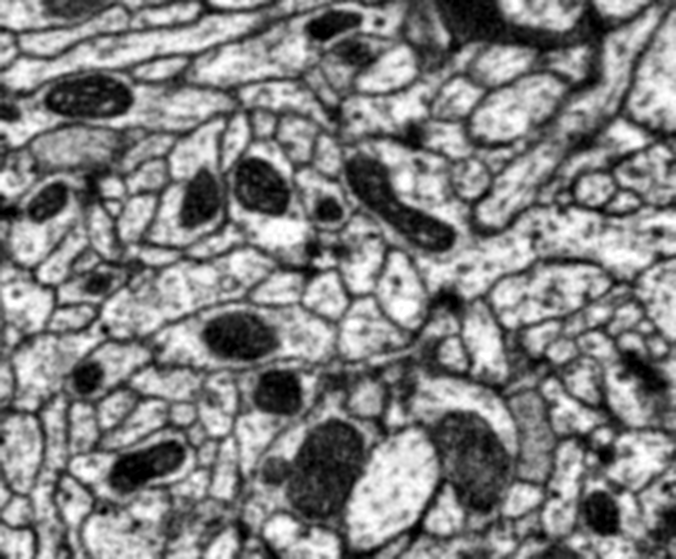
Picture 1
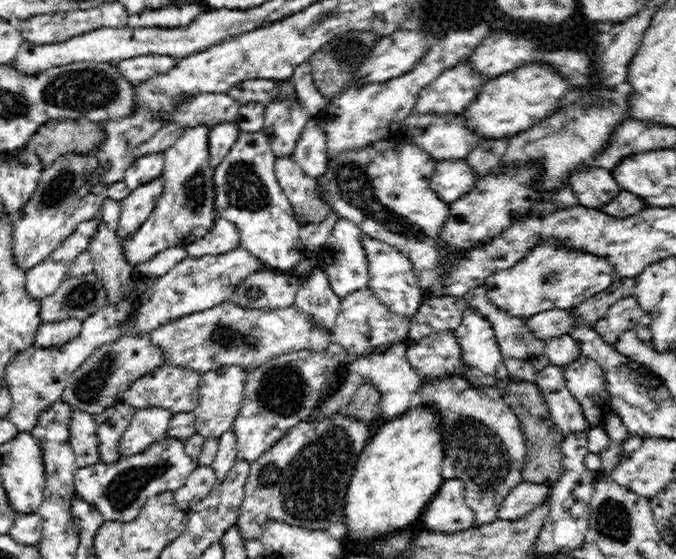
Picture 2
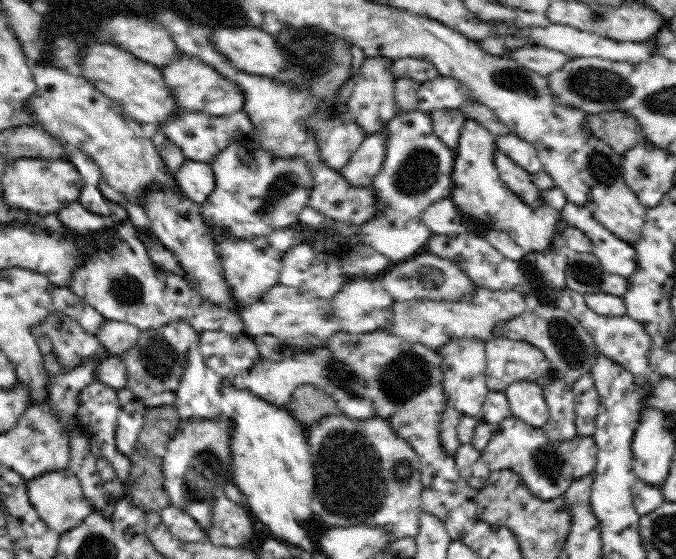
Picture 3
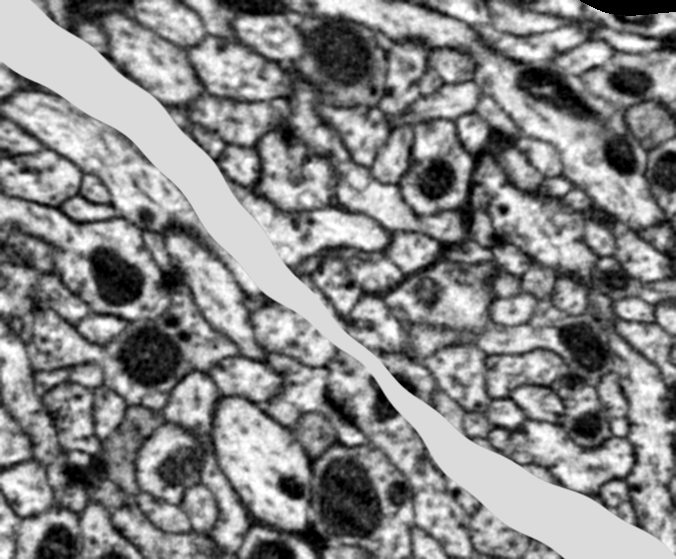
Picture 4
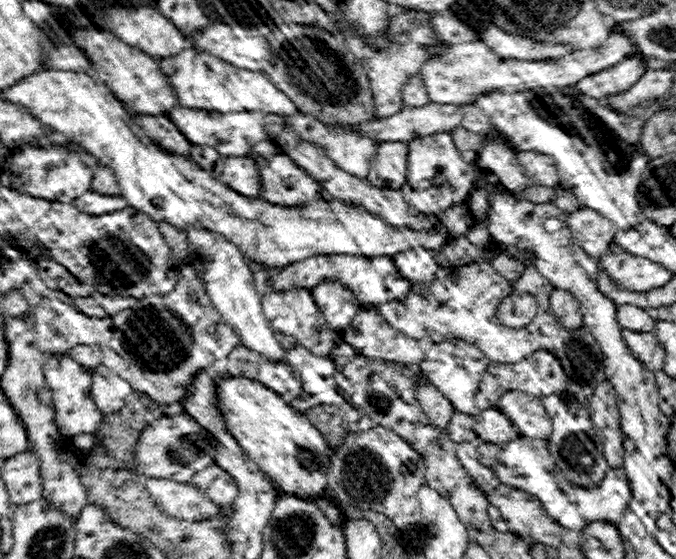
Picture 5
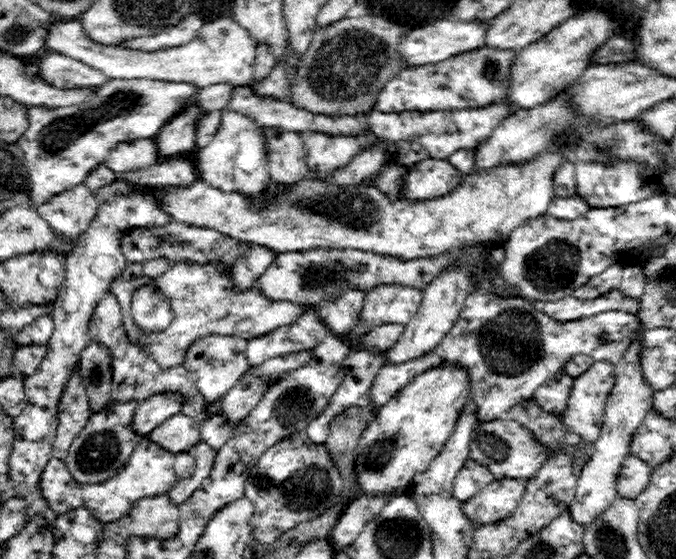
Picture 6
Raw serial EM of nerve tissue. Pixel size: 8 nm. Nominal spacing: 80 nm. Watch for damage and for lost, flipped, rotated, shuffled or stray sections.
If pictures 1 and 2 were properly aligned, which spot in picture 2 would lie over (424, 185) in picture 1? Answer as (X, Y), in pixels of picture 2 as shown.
(407, 184)

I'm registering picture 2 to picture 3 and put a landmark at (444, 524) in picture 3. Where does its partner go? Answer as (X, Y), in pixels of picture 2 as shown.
(218, 533)

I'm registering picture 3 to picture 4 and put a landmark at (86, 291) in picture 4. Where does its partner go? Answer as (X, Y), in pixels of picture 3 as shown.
(97, 295)

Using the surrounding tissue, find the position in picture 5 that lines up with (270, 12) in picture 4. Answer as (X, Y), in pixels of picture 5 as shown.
(245, 25)

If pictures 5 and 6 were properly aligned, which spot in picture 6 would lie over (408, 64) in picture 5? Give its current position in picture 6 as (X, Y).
(270, 47)

